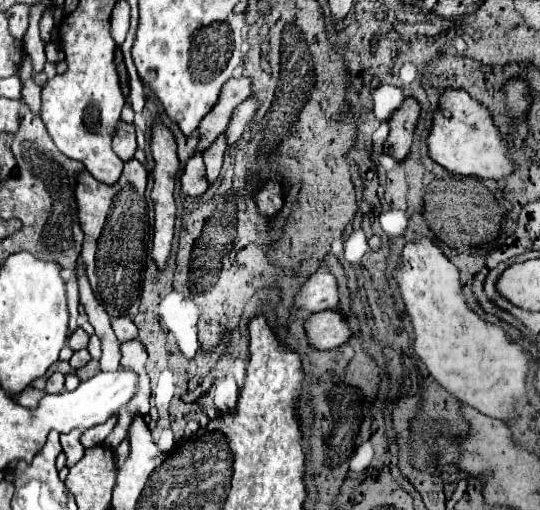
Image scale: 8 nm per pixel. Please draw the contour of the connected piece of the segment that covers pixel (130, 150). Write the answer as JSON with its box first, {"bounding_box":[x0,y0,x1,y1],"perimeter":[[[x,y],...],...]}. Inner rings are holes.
{"bounding_box":[113,122,137,162],"perimeter":[[[119,122],[117,134],[115,134],[115,138],[113,138],[113,150],[115,150],[115,154],[117,154],[123,162],[135,158],[137,140],[135,140],[135,126],[133,126],[133,124]]]}

